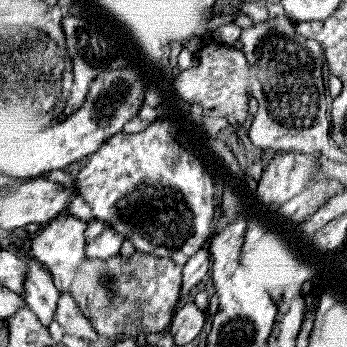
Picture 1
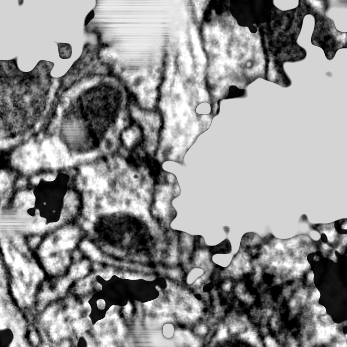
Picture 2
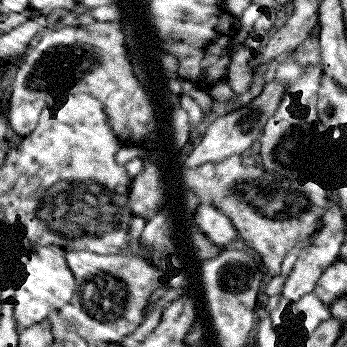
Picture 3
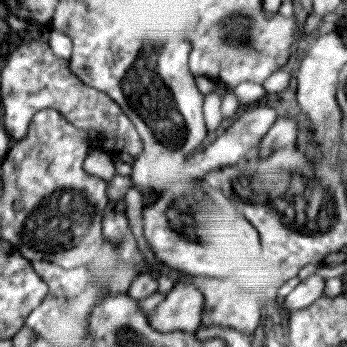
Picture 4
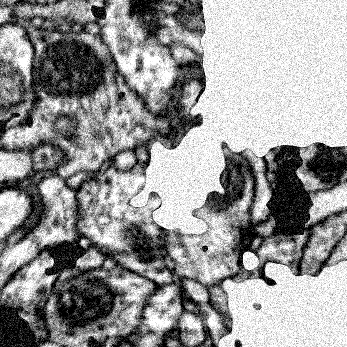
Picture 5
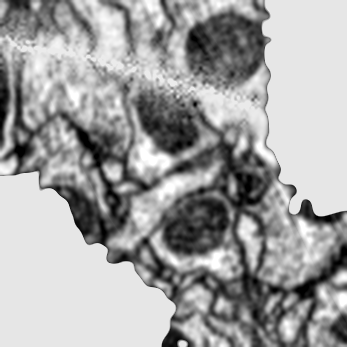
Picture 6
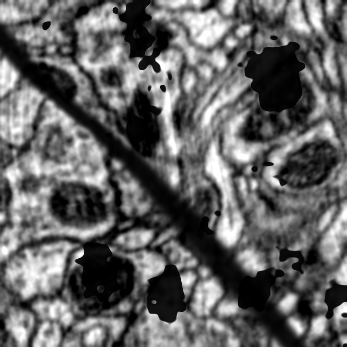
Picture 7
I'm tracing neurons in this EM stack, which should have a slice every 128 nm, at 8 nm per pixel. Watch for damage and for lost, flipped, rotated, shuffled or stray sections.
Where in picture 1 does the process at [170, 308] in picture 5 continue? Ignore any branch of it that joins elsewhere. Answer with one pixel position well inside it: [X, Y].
[195, 271]

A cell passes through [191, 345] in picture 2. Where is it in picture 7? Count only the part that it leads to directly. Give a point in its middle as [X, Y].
[208, 293]

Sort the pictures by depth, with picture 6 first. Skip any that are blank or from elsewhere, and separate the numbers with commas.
6, 4, 3, 7, 5, 1, 2

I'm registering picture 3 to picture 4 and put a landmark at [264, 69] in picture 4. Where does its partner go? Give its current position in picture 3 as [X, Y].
[244, 84]

